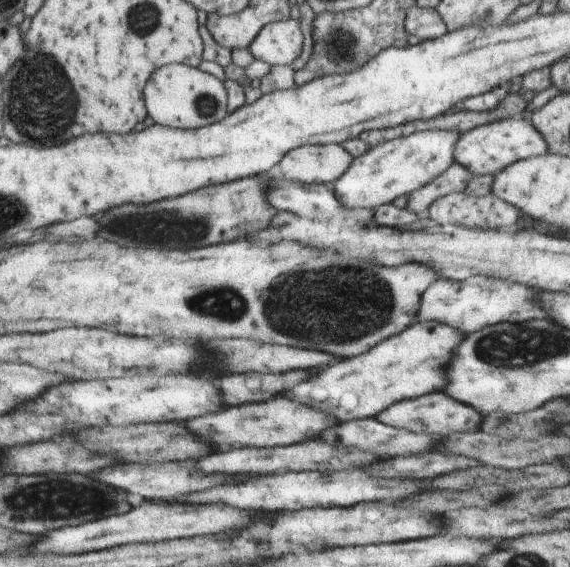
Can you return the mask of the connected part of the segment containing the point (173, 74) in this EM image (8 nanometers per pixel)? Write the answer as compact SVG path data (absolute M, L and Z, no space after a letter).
M173 64L159 69L151 79L151 85L147 85L147 105L151 105L151 115L157 123L175 129L199 129L225 119L228 93L215 75L195 66Z

